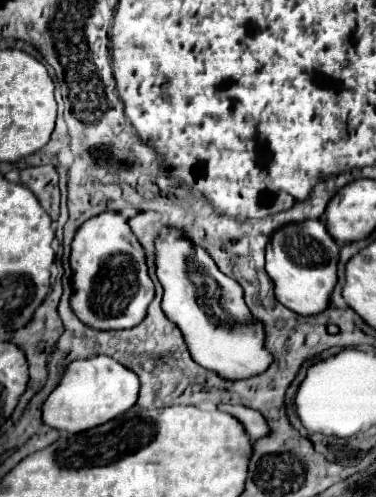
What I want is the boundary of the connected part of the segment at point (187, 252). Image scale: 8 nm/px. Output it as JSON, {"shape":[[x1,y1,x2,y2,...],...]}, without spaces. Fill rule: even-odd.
{"shape":[[172,229,166,241,156,243,156,261,158,281,164,287,162,311,182,331,188,351,196,363,226,381,256,377,272,365,272,353,264,345,264,323,250,313,244,299,238,303,238,291,242,291,242,287,232,277,218,271,216,263,204,249,192,245],[238,307,244,307,240,315]]}

